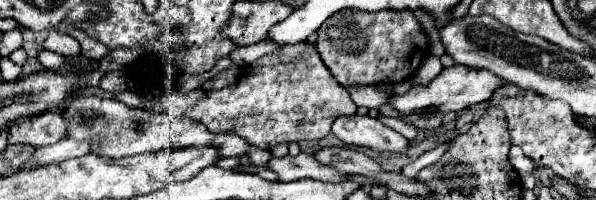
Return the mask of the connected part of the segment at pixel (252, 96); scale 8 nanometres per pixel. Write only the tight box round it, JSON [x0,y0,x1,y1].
[186,44,356,150]

